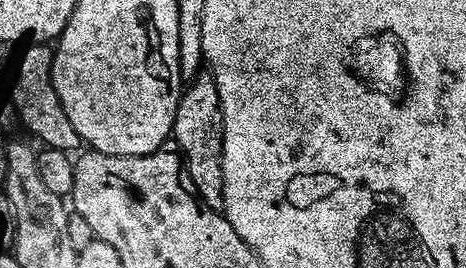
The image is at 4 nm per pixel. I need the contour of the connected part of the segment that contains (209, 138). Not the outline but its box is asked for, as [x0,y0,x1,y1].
[171,71,224,210]

